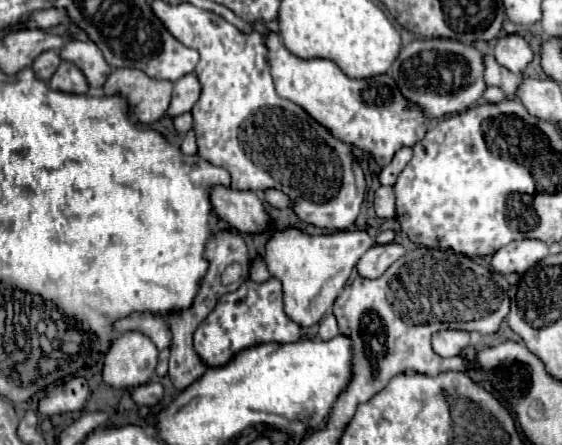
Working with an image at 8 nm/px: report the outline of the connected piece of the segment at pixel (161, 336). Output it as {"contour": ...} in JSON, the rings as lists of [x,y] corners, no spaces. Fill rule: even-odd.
{"contour":[[[133,313],[127,319],[121,319],[115,323],[115,333],[119,331],[141,331],[157,345],[157,349],[165,349],[171,345],[171,331],[165,325],[161,317],[155,317],[151,313]]]}

